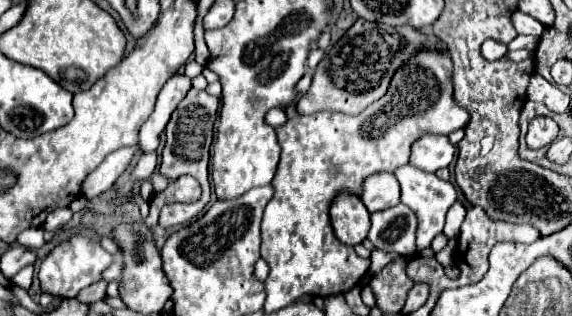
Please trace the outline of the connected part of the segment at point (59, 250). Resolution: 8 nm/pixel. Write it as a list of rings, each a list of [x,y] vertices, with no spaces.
[[[73,236],[69,242],[57,244],[39,266],[41,292],[57,294],[63,298],[75,298],[77,292],[89,284],[101,280],[101,272],[113,262],[113,256],[101,248],[99,242],[93,242],[87,236]]]

